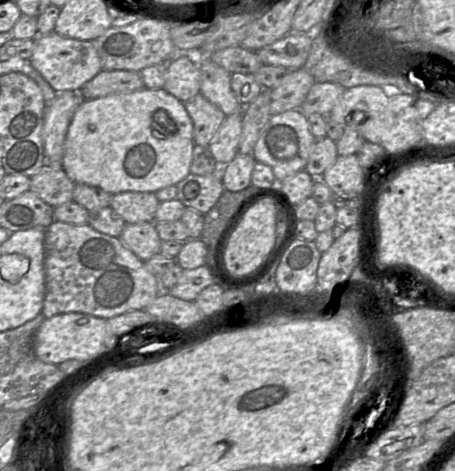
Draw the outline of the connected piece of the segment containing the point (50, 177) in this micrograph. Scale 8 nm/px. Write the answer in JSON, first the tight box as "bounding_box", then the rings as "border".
{"bounding_box":[30,164,75,207],"border":[[[44,164],[30,179],[30,191],[50,206],[57,207],[73,201],[75,183],[69,179],[62,167]]]}

